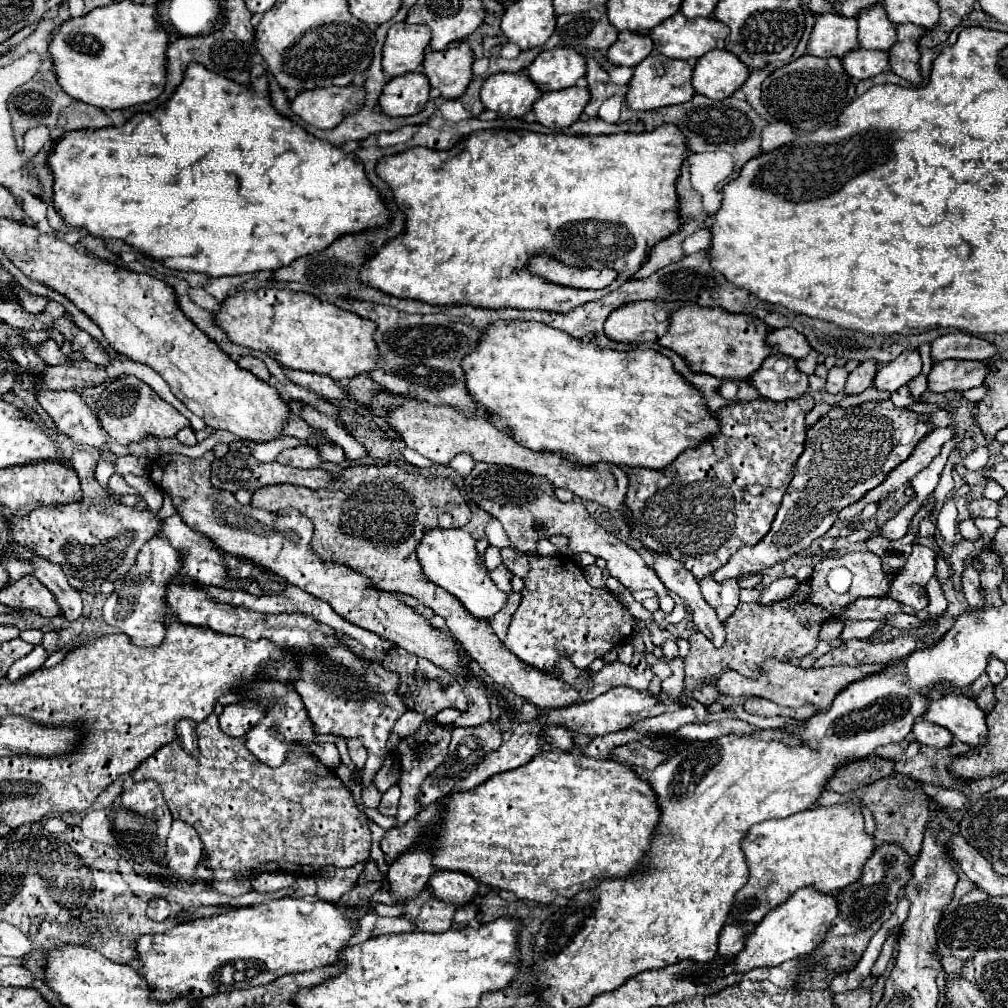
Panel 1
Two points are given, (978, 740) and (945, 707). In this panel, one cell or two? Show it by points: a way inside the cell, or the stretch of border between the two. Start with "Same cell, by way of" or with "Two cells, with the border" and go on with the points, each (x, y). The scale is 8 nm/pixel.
Same cell, by way of (975, 739), (975, 728)

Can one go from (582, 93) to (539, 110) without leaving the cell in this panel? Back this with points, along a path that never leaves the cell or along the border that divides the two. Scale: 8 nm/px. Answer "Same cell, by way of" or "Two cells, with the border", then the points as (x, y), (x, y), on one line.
Same cell, by way of (540, 108)

